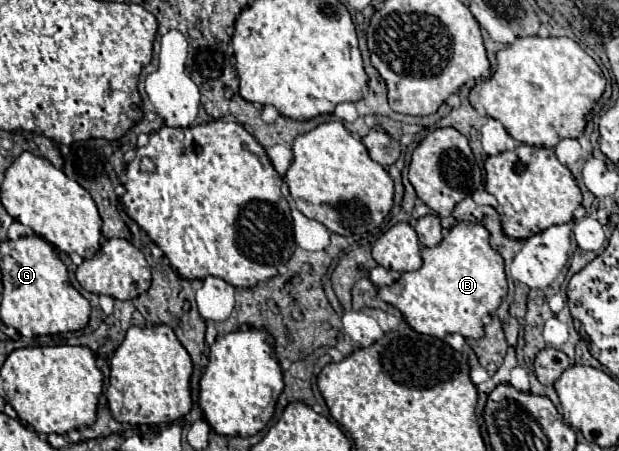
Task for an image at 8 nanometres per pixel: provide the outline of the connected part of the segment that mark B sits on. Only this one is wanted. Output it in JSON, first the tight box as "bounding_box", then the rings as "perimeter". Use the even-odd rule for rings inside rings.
{"bounding_box":[375,222,507,338],"perimeter":[[[459,222],[453,226],[447,236],[433,248],[421,248],[423,264],[419,270],[403,272],[397,282],[391,286],[383,286],[377,290],[375,298],[397,308],[407,324],[419,334],[431,334],[437,338],[445,338],[447,334],[463,334],[465,338],[481,338],[483,336],[483,316],[489,316],[497,310],[497,306],[507,296],[507,278],[503,270],[503,258],[489,246],[489,232],[481,224]]]}

